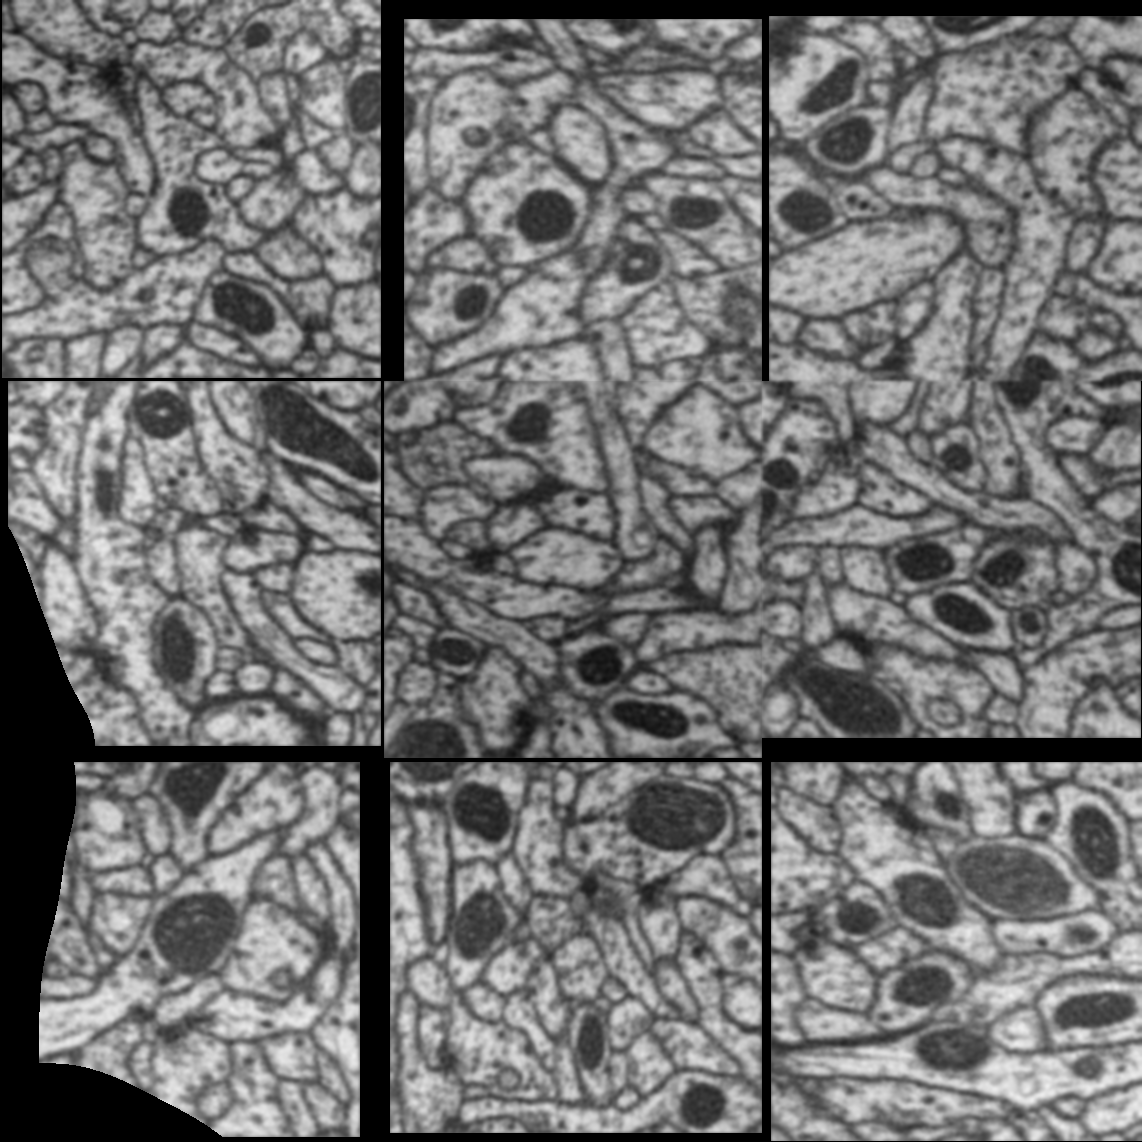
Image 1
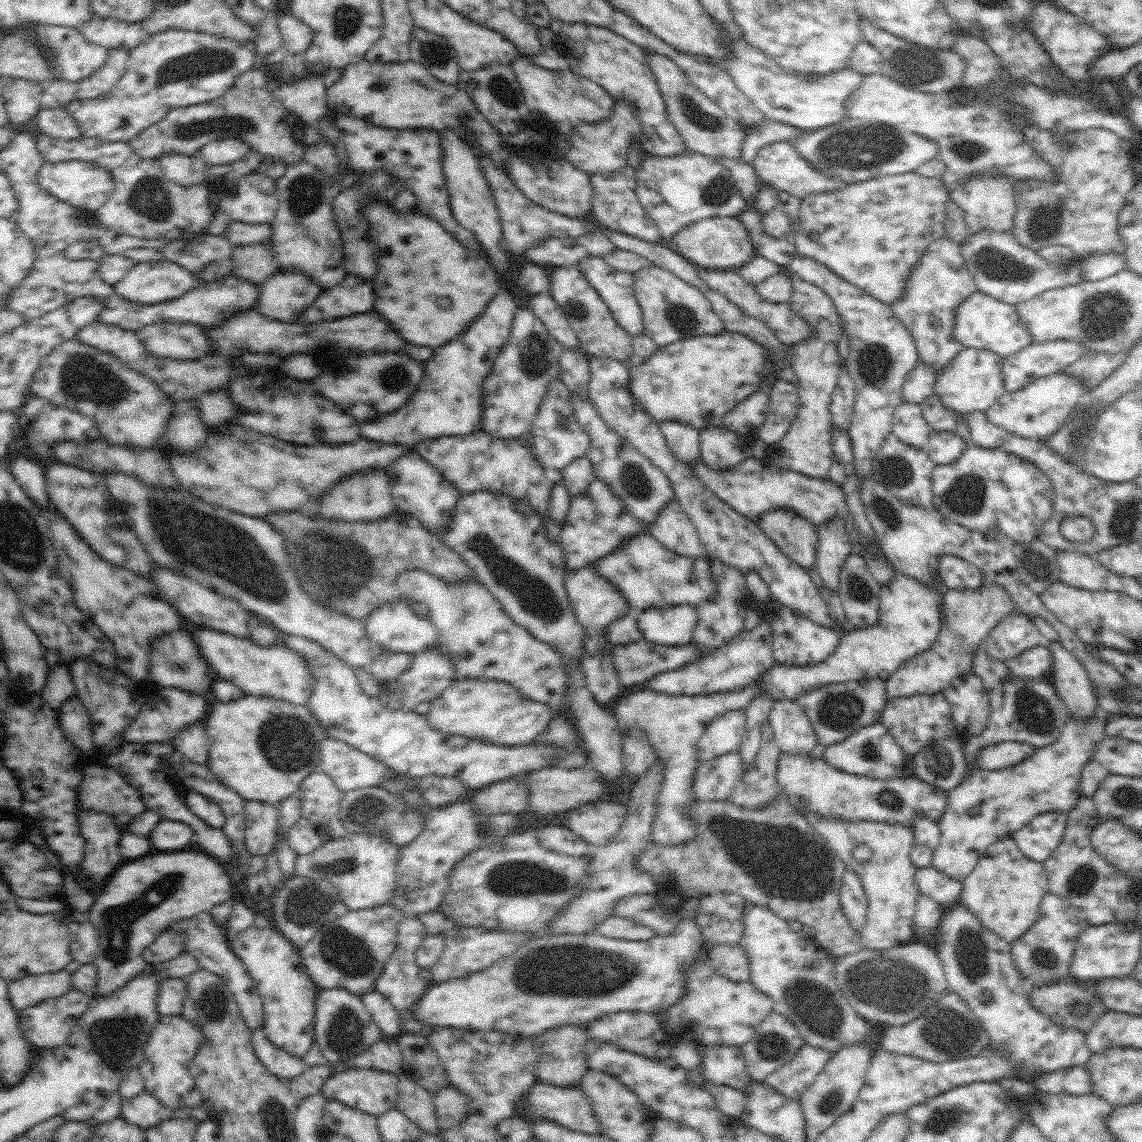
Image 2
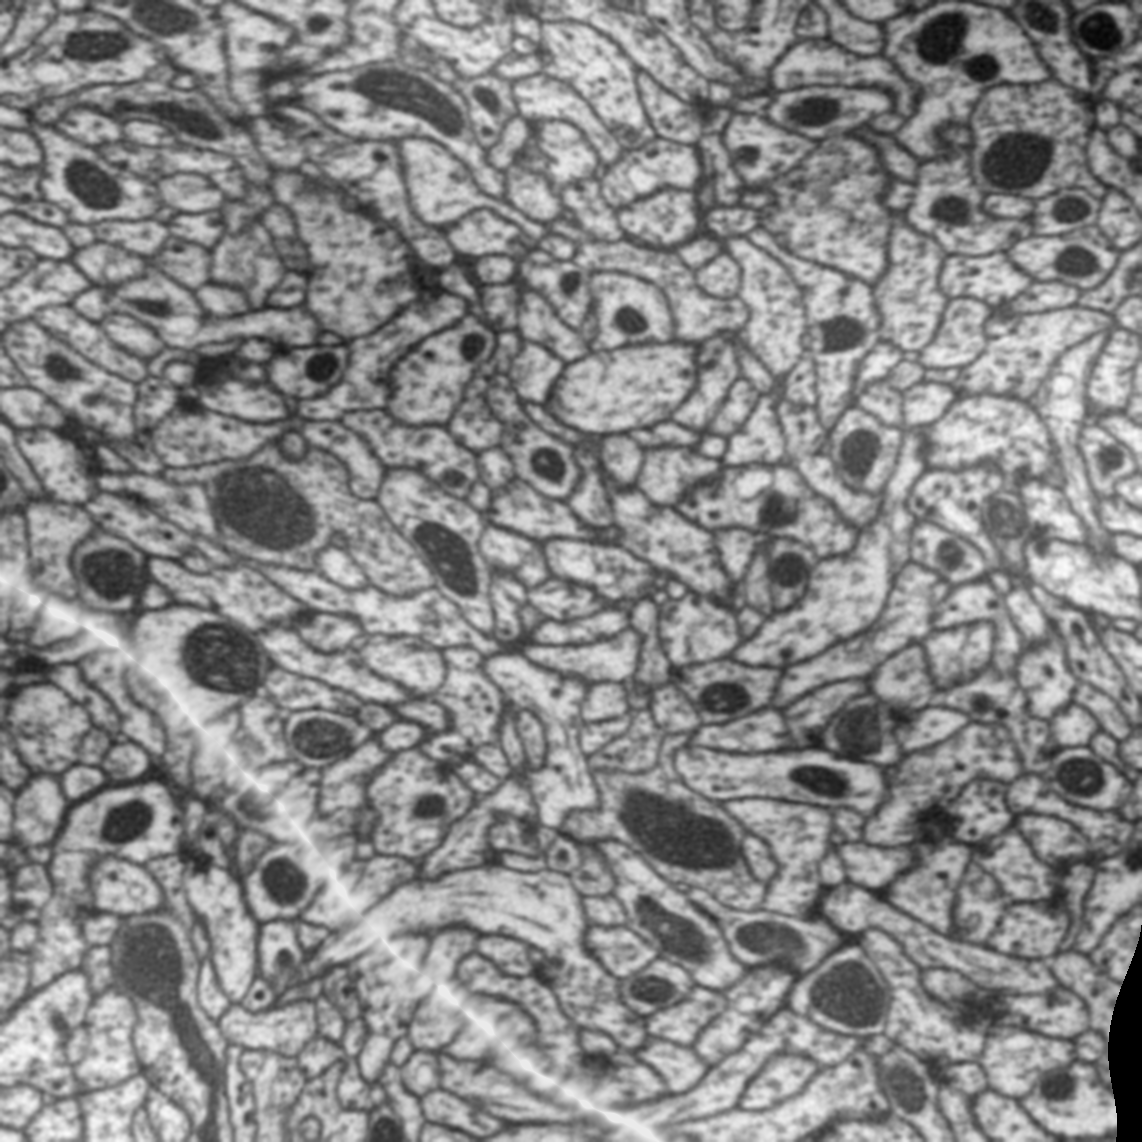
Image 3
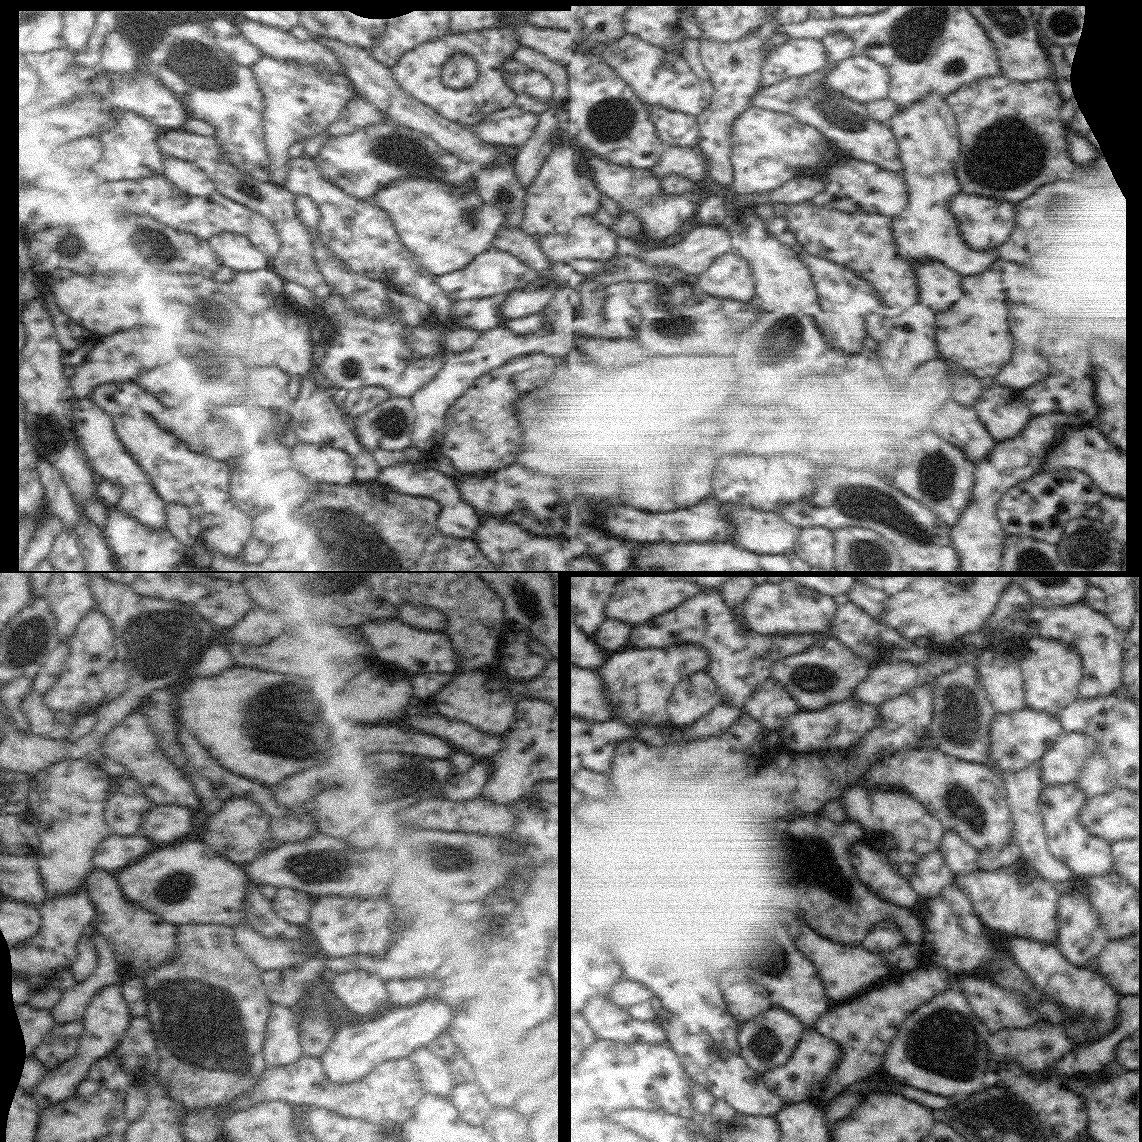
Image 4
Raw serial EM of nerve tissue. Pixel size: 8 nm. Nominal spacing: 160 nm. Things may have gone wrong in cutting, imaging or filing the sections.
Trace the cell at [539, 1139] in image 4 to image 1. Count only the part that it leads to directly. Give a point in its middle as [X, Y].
[626, 1020]

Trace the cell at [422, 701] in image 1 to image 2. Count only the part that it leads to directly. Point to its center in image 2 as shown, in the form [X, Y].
[301, 837]

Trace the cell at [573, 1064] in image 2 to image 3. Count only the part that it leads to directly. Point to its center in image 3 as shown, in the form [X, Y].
[451, 946]

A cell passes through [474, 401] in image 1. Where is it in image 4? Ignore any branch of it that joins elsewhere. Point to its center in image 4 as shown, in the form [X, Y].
[458, 520]

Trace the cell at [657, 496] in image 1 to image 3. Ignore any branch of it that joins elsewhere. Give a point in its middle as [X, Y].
[509, 552]

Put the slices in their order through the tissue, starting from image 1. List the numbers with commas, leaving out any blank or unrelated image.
1, 2, 3, 4

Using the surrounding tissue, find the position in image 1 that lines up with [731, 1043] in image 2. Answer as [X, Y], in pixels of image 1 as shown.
[804, 911]

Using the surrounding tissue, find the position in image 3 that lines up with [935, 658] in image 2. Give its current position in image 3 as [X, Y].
[875, 630]

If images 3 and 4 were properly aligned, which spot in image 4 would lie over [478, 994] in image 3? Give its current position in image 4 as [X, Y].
[619, 1047]

